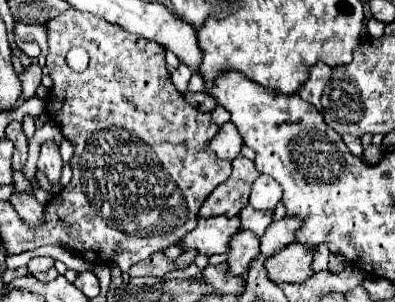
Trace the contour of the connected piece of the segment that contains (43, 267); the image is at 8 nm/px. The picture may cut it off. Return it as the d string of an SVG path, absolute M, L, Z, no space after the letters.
M37 256L37 258L29 260L27 268L29 268L29 272L47 272L53 264L55 264L53 258L49 258L49 256Z

